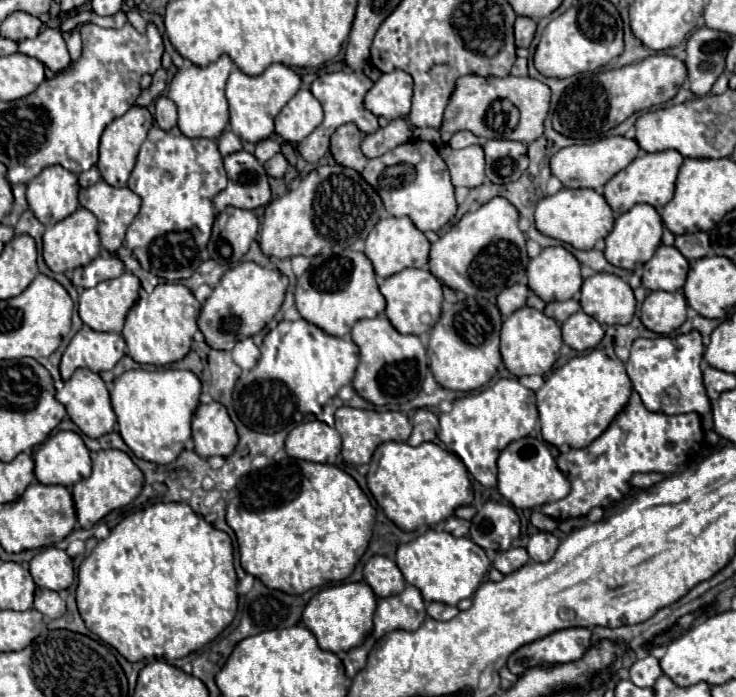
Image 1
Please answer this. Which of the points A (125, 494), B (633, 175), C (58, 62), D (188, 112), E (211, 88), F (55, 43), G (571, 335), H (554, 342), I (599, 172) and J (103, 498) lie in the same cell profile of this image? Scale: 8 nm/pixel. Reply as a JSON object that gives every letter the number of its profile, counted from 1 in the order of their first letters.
{"A":1,"B":2,"C":3,"D":4,"E":4,"F":3,"G":5,"H":6,"I":7,"J":1}

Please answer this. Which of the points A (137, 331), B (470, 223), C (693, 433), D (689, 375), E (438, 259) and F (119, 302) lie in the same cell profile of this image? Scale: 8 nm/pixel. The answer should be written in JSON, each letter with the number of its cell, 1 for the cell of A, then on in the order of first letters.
{"A":1,"B":2,"C":3,"D":4,"E":2,"F":5}

